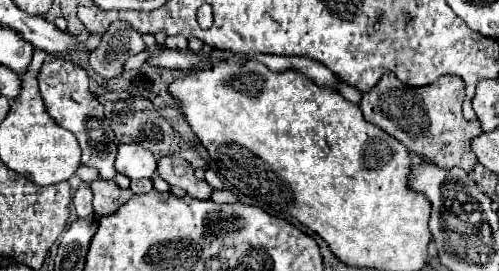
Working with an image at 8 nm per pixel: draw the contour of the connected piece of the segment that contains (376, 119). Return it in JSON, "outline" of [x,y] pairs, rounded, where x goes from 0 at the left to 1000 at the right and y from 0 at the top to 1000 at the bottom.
{"outline":[[[778,266],[749,332],[725,354],[721,399],[737,450],[790,502],[834,576],[854,583],[878,613],[918,613],[942,635],[954,605],[954,568],[946,561],[942,524],[966,494],[966,472],[958,443],[934,443],[926,428],[926,369],[930,303],[918,280],[886,280],[858,317],[822,325],[806,310],[786,266]]]}

